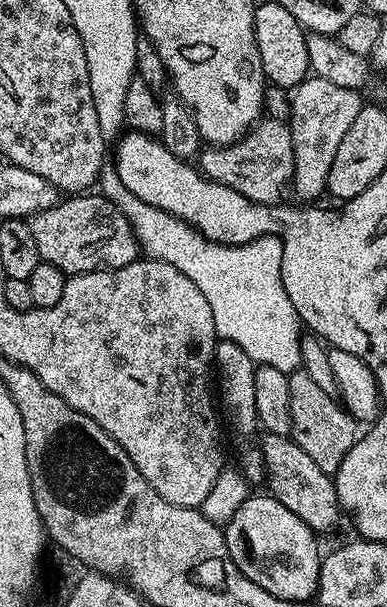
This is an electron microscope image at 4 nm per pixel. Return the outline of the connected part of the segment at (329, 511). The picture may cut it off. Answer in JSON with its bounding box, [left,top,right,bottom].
[258,434,342,534]

